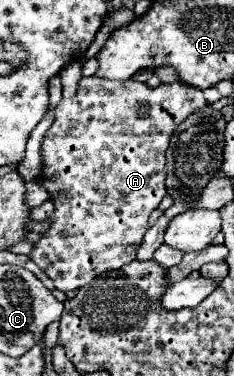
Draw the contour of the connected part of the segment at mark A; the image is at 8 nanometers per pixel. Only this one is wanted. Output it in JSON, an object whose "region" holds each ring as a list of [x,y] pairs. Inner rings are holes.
{"region":[[[97,75],[81,77],[73,103],[57,105],[55,121],[43,139],[43,171],[39,177],[55,203],[55,213],[51,217],[53,225],[43,239],[35,243],[29,257],[53,279],[59,291],[75,291],[87,285],[95,275],[121,269],[135,261],[137,249],[149,227],[149,213],[155,211],[167,195],[165,151],[169,147],[169,137],[179,121],[203,105],[207,105],[203,91],[183,81],[149,89],[145,83],[133,79],[107,81]]]}

